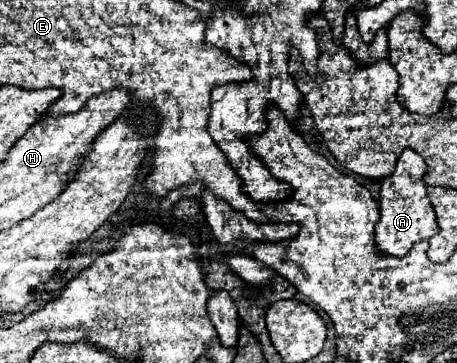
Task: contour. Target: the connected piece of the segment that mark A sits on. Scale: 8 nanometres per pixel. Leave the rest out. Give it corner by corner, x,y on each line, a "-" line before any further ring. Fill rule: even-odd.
404,149
402,155
398,157
396,171
394,175
386,177
382,181
380,189
380,221
376,223
376,247
392,257
404,257
410,247
422,239
430,239
440,231
436,223
436,215
432,211
430,199
426,195
426,183
424,183
424,159
412,151

